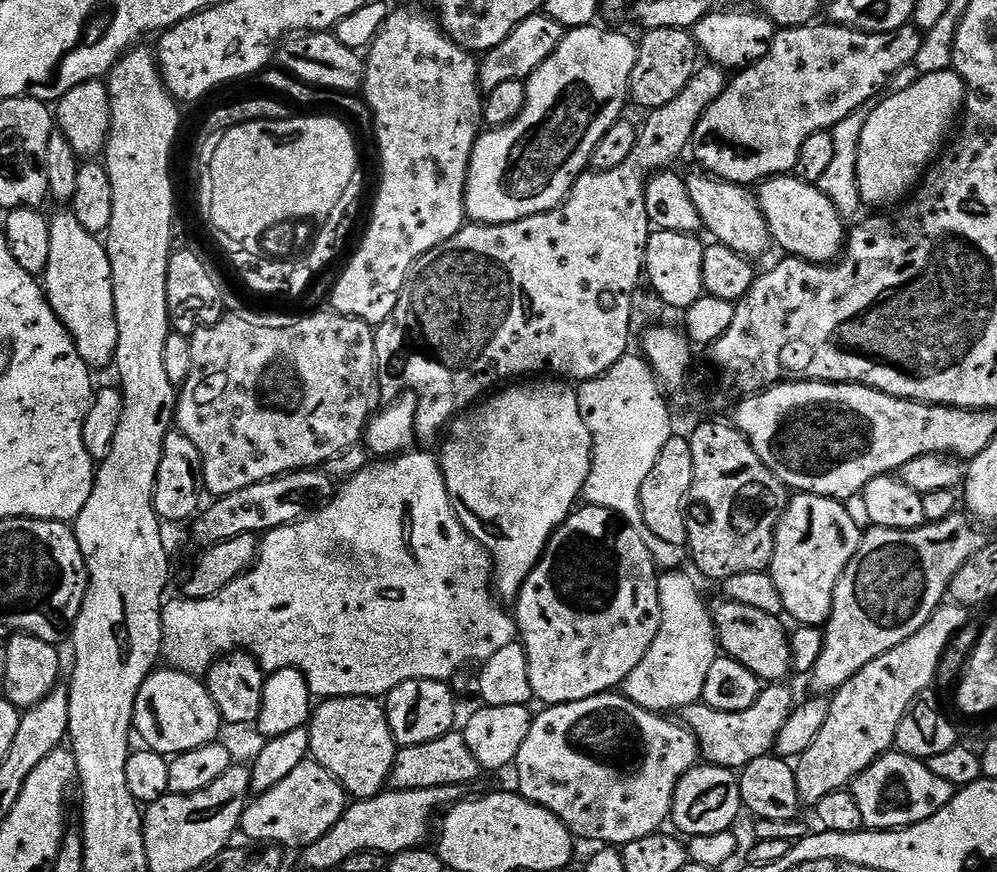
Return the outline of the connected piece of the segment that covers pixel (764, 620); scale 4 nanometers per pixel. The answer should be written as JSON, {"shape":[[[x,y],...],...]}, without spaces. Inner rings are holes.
{"shape":[[[728,600],[720,609],[715,609],[714,623],[719,647],[723,655],[742,662],[761,682],[787,681],[792,667],[792,645],[789,633],[784,633],[781,617],[762,614],[754,606]]]}

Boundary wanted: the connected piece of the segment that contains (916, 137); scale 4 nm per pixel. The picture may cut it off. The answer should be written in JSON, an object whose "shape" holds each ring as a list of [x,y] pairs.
{"shape":[[[954,70],[924,72],[912,86],[888,95],[866,118],[858,150],[860,199],[872,210],[888,210],[891,204],[899,205],[923,181],[930,165],[941,155],[956,115],[959,112],[961,115],[966,104],[964,79]]]}

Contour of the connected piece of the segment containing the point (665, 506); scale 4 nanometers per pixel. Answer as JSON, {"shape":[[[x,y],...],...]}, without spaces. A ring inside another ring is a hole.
{"shape":[[[674,434],[666,446],[662,446],[662,454],[658,454],[658,462],[654,462],[654,470],[642,482],[642,518],[657,538],[662,542],[670,542],[670,546],[684,548],[688,542],[688,517],[690,515],[690,497],[694,482],[694,454],[690,450],[690,439],[687,435]]]}

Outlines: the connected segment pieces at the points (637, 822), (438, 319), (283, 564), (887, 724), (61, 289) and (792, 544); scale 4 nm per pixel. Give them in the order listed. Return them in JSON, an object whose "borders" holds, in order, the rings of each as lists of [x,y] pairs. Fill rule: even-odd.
{"borders":[[[[615,691],[603,692],[597,696],[569,704],[553,704],[540,711],[544,712],[537,711],[535,713],[530,726],[530,734],[526,734],[526,742],[522,742],[522,750],[518,750],[518,758],[514,765],[516,780],[520,783],[519,795],[525,796],[530,802],[553,812],[572,831],[573,837],[580,839],[581,836],[584,840],[597,840],[595,843],[600,846],[623,846],[638,838],[646,838],[665,827],[664,820],[666,824],[672,815],[672,799],[678,782],[690,769],[697,767],[702,760],[700,743],[691,730],[684,727],[679,719],[646,710],[642,706],[638,706],[633,700],[628,699],[627,696],[617,694]]],[[[711,62],[705,63],[696,71],[694,78],[690,78],[690,82],[686,84],[686,90],[682,90],[682,94],[678,94],[678,98],[674,98],[674,102],[666,102],[666,106],[653,108],[647,113],[648,121],[645,122],[644,128],[642,124],[639,129],[634,150],[630,154],[630,158],[626,158],[626,162],[622,162],[622,166],[614,166],[614,170],[609,172],[585,170],[574,182],[574,186],[568,191],[568,196],[562,204],[537,216],[522,218],[518,222],[510,222],[509,224],[465,223],[461,232],[454,234],[454,238],[442,242],[442,246],[430,250],[430,254],[426,254],[417,262],[398,298],[398,306],[394,306],[394,314],[390,314],[390,318],[386,318],[384,323],[375,329],[376,367],[383,370],[380,378],[381,389],[385,393],[392,392],[391,394],[400,394],[405,390],[411,390],[416,394],[424,392],[425,400],[419,401],[416,410],[417,441],[436,439],[439,441],[441,439],[440,431],[443,428],[445,431],[453,420],[469,411],[481,397],[491,393],[493,389],[505,382],[512,382],[517,378],[528,378],[533,374],[551,374],[553,377],[563,378],[568,382],[593,380],[606,374],[606,370],[610,370],[610,366],[614,366],[624,356],[629,355],[628,339],[633,339],[634,336],[630,330],[630,302],[634,298],[637,288],[641,287],[642,277],[645,275],[644,255],[650,235],[645,185],[653,174],[661,170],[671,169],[674,165],[672,163],[683,152],[685,155],[689,151],[698,122],[706,114],[708,107],[714,102],[718,102],[720,95],[728,89],[729,79],[729,73],[720,65]]],[[[409,450],[395,458],[384,458],[373,468],[364,468],[344,489],[337,491],[332,499],[327,504],[323,505],[319,510],[313,511],[311,514],[299,520],[297,524],[283,524],[281,528],[275,528],[272,532],[267,533],[260,540],[260,555],[251,569],[244,572],[234,582],[230,582],[218,594],[214,594],[210,598],[202,598],[201,600],[189,600],[187,598],[179,598],[180,600],[169,599],[163,605],[160,621],[162,622],[162,630],[164,631],[164,642],[162,645],[162,656],[171,667],[177,668],[180,672],[188,672],[191,676],[200,678],[207,673],[217,660],[221,659],[229,652],[237,650],[247,650],[255,657],[257,663],[260,664],[265,673],[271,674],[277,672],[280,668],[299,668],[300,673],[306,678],[308,689],[316,698],[331,698],[333,696],[370,696],[373,698],[387,697],[388,693],[393,692],[395,688],[402,682],[407,680],[442,680],[445,682],[451,681],[451,676],[455,672],[463,670],[467,664],[479,665],[481,662],[489,660],[494,654],[498,654],[498,650],[502,650],[502,646],[510,646],[514,643],[518,636],[516,621],[511,615],[504,613],[505,605],[498,602],[494,595],[494,569],[492,567],[492,558],[488,555],[485,548],[478,543],[471,534],[464,529],[464,520],[461,517],[456,517],[457,509],[454,507],[454,501],[448,494],[448,487],[444,481],[444,471],[440,469],[439,459],[435,455],[431,456],[428,452],[416,452],[417,450]]],[[[941,604],[918,634],[862,666],[850,682],[831,693],[832,705],[830,714],[826,714],[826,723],[818,730],[814,746],[800,755],[795,765],[801,805],[815,806],[826,794],[847,789],[857,776],[895,745],[898,722],[902,722],[910,705],[921,699],[928,687],[933,687],[941,654],[952,637],[969,622],[970,612],[963,604]]],[[[60,210],[56,217],[51,217],[50,262],[42,277],[42,287],[54,314],[72,336],[89,369],[97,370],[107,364],[109,367],[115,361],[118,346],[110,258],[105,241],[90,234],[71,210]]],[[[796,492],[789,499],[788,508],[784,511],[784,517],[781,518],[780,524],[776,528],[776,541],[774,542],[774,550],[772,551],[772,562],[770,565],[770,574],[774,578],[774,586],[778,586],[778,594],[782,594],[782,606],[785,613],[790,617],[793,616],[800,626],[823,626],[828,623],[828,616],[832,613],[832,603],[834,602],[834,590],[838,586],[838,582],[842,578],[842,574],[846,570],[846,566],[854,558],[854,554],[860,549],[860,537],[862,528],[856,525],[854,517],[848,513],[849,505],[839,500],[832,500],[829,496],[815,496],[809,492]]]]}

